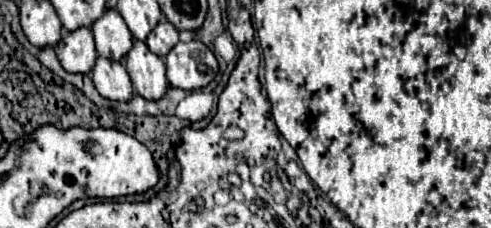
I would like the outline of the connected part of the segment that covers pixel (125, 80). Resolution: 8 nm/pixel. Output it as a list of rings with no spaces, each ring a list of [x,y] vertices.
[[[98,56],[90,74],[92,74],[96,90],[104,98],[116,100],[116,102],[124,102],[124,100],[132,98],[132,94],[134,94],[132,82],[130,82],[130,76],[122,62]]]

